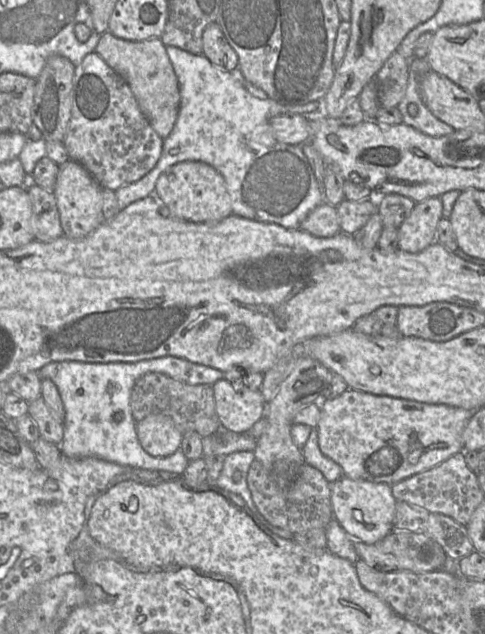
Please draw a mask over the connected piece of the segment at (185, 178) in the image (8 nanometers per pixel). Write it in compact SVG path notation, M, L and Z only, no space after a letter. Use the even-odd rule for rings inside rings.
M184 161L168 168L157 180L154 196L175 218L193 223L213 223L232 214L231 197L222 175L199 161Z

